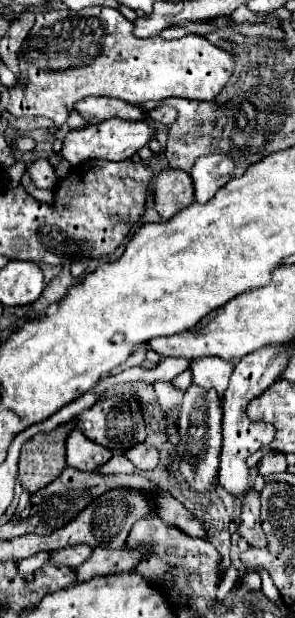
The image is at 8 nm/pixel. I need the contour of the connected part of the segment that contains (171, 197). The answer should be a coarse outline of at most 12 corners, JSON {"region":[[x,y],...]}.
{"region":[[182,169],[154,179],[156,211],[170,219],[194,203],[194,183]]}

